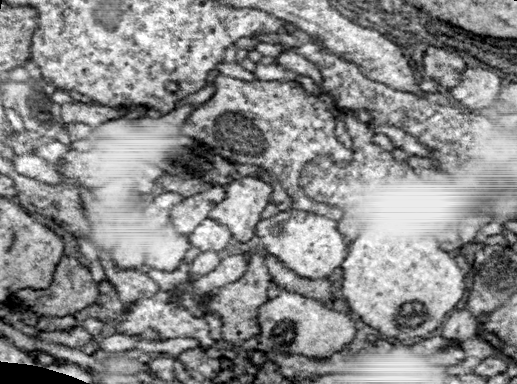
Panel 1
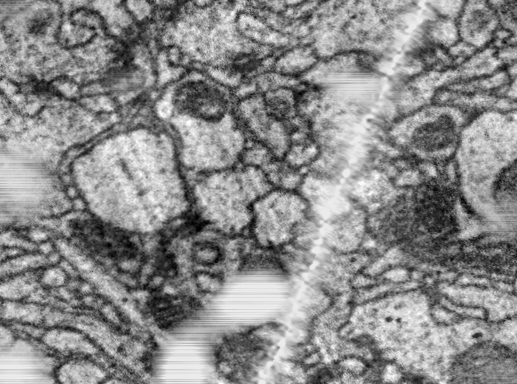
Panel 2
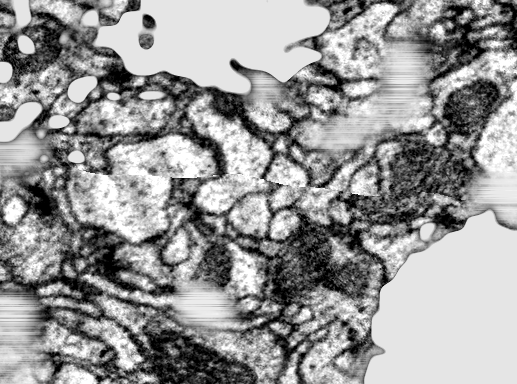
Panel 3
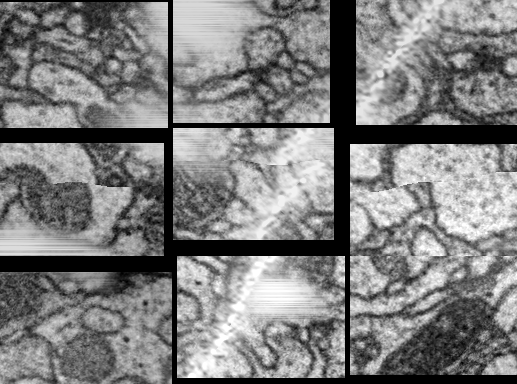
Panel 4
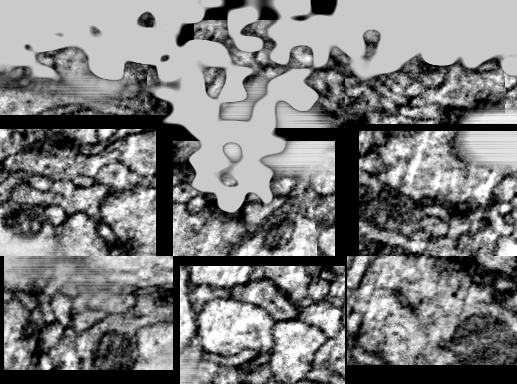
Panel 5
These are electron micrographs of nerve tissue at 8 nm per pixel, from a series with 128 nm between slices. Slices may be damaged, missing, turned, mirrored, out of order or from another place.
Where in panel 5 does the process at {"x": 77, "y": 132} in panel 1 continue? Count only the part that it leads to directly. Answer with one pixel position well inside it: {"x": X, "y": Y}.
{"x": 62, "y": 355}

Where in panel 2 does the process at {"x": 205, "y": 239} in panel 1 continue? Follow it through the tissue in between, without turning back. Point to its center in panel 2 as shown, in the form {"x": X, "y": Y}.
{"x": 316, "y": 188}

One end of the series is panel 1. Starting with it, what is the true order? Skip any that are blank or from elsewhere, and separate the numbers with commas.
1, 5, 2, 4, 3

